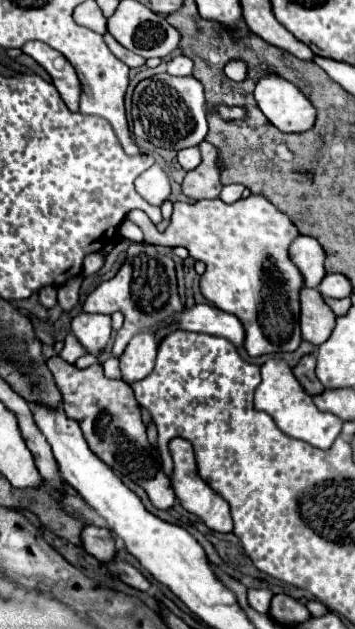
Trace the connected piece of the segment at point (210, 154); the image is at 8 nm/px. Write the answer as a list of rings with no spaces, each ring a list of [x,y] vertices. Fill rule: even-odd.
[[[203,141],[199,149],[201,149],[201,165],[193,171],[187,171],[182,182],[182,192],[191,199],[215,199],[223,189],[221,165],[217,165],[219,149],[207,141]]]

